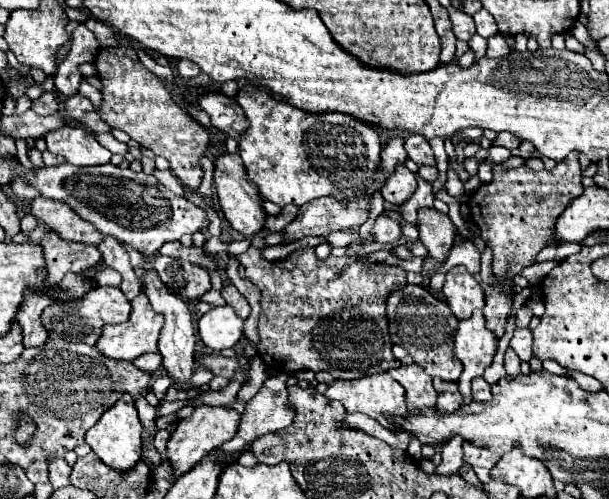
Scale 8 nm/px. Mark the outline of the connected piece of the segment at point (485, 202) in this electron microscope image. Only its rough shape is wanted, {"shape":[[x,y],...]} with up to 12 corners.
{"shape":[[581,165],[505,169],[469,195],[495,277],[515,277],[583,193]]}

